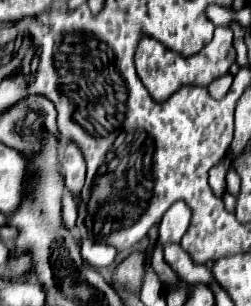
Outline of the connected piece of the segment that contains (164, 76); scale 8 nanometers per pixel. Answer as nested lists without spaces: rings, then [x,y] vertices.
[[[216,28],[212,42],[200,54],[196,54],[192,58],[180,58],[176,52],[166,50],[166,46],[162,46],[160,42],[142,38],[140,40],[142,44],[138,44],[138,50],[136,50],[136,72],[156,102],[164,102],[166,98],[170,98],[170,94],[174,94],[176,90],[180,90],[186,84],[208,86],[214,78],[220,78],[222,74],[226,74],[228,66],[234,62],[234,46],[226,38],[228,36],[226,36],[224,28]]]

